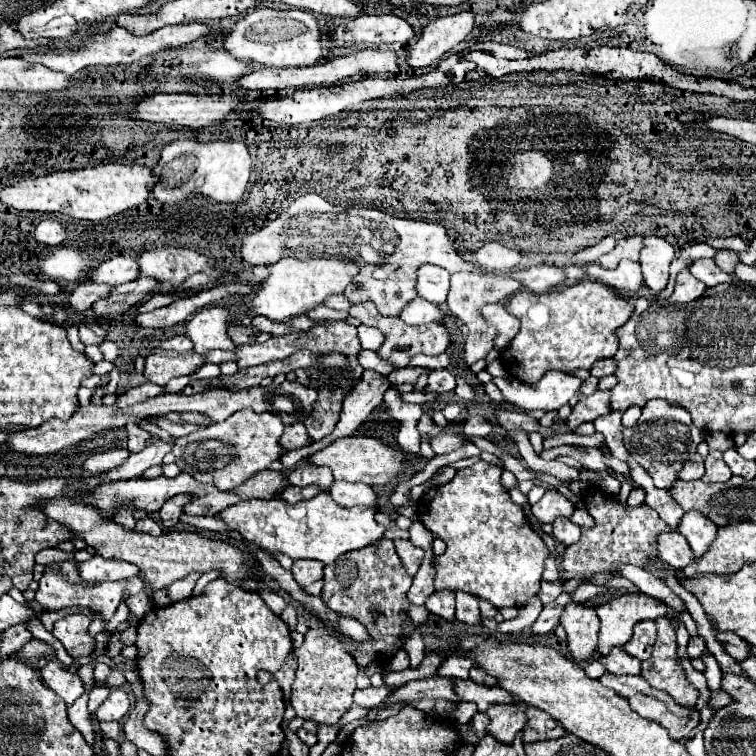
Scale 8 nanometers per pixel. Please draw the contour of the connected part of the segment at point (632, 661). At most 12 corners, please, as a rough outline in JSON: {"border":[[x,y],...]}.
{"border":[[622,647],[600,663],[614,675],[640,675],[642,663]]}

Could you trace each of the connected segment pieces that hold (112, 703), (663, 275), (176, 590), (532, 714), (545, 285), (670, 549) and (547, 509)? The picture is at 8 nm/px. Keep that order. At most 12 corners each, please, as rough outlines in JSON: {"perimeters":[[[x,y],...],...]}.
{"perimeters":[[[112,689],[98,721],[122,721],[130,711],[128,693]],[[644,237],[644,283],[660,293],[668,285],[674,247]],[[202,575],[184,577],[168,587],[172,601],[188,599]],[[528,707],[522,741],[564,737],[548,713]],[[556,265],[512,271],[512,279],[532,293],[566,283]],[[676,531],[658,537],[658,555],[674,569],[694,561],[688,541]],[[558,491],[532,505],[540,523],[570,517],[574,505]]]}

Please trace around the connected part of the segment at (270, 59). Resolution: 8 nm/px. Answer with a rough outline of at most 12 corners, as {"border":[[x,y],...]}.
{"border":[[258,7],[222,47],[264,67],[322,59],[306,11]]}

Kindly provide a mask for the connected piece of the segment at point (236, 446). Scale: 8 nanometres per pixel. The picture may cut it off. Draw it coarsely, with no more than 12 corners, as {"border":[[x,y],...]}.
{"border":[[242,409],[174,439],[180,471],[234,489],[282,451],[278,415]]}

